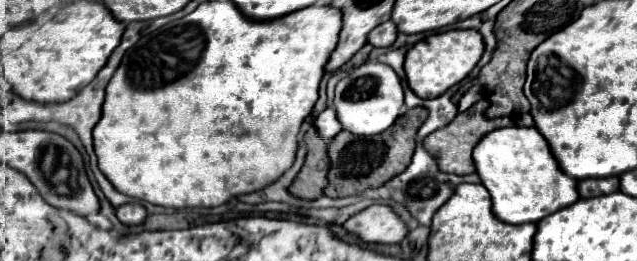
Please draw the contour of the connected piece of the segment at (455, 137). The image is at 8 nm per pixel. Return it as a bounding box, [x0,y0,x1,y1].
[423,99,513,175]

